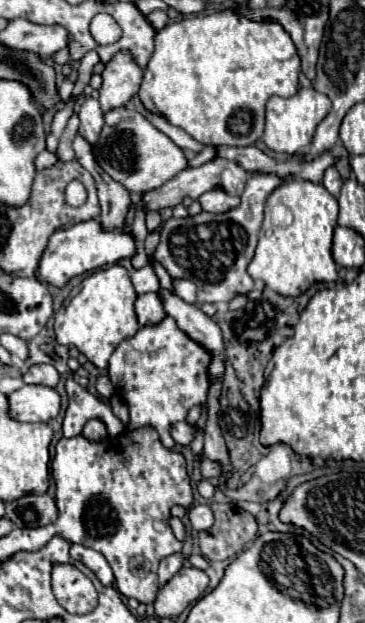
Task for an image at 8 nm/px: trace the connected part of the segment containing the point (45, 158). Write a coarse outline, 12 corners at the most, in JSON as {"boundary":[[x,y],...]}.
{"boundary":[[44,150],[36,157],[38,170],[52,167],[58,158]]}

